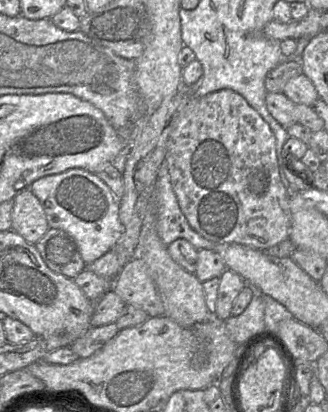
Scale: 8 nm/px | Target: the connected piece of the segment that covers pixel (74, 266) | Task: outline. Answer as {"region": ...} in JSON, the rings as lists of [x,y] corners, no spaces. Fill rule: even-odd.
{"region":[[[49,228],[34,245],[45,264],[58,274],[74,279],[86,268],[74,239],[61,229]]]}

